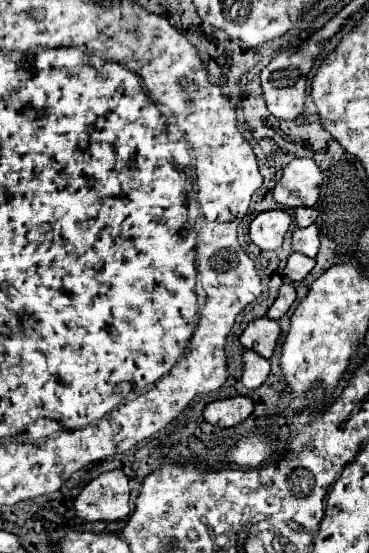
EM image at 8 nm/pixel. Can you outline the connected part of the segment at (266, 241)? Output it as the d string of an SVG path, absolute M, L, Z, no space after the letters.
M263 211L251 221L249 237L261 251L273 251L283 243L289 225L291 215L287 211Z

